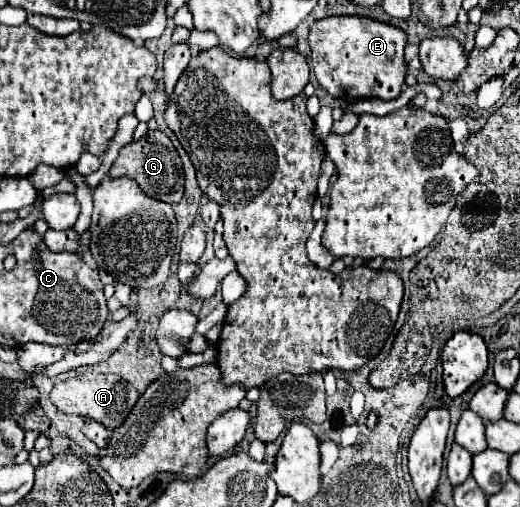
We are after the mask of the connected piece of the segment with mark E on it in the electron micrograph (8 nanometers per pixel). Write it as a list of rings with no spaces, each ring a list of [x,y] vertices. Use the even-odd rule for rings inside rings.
[[[327,17],[321,21],[315,21],[309,31],[309,47],[311,47],[311,67],[319,81],[319,85],[333,97],[355,103],[359,99],[395,99],[401,93],[401,87],[405,83],[407,65],[403,59],[403,49],[407,45],[407,35],[391,27],[387,23],[379,23],[367,17]]]

